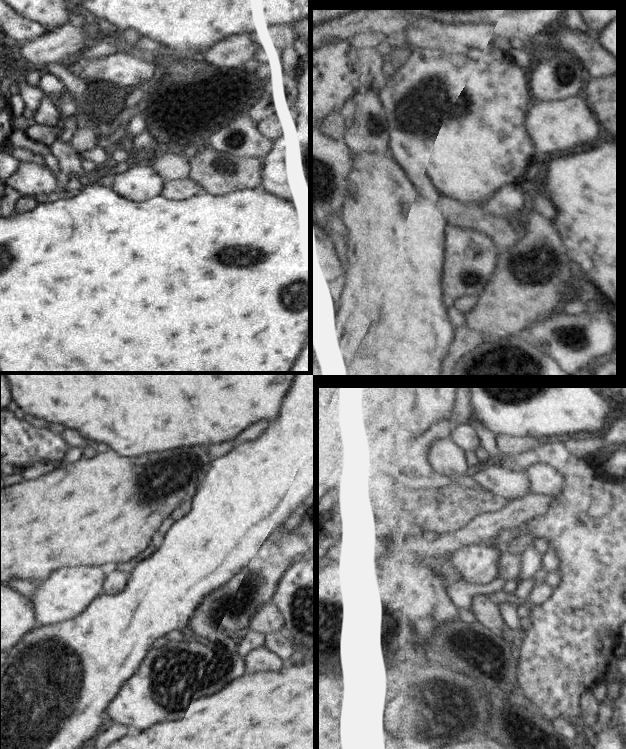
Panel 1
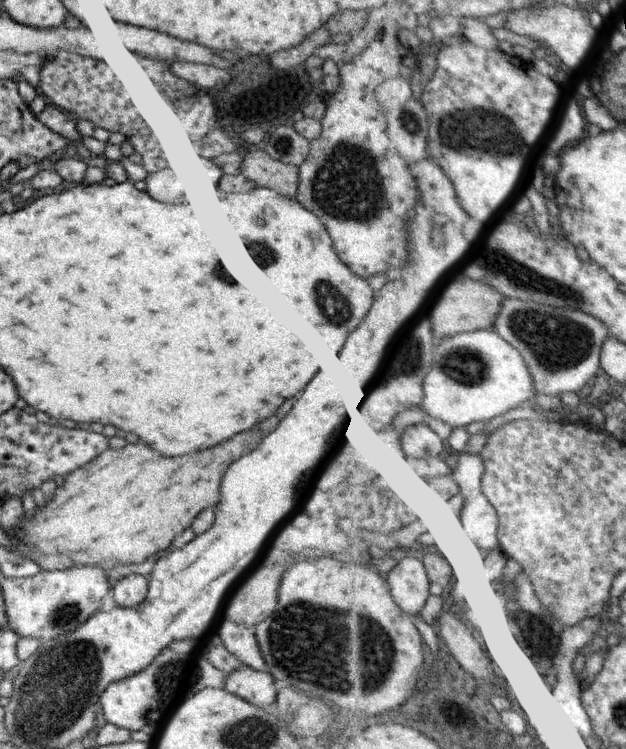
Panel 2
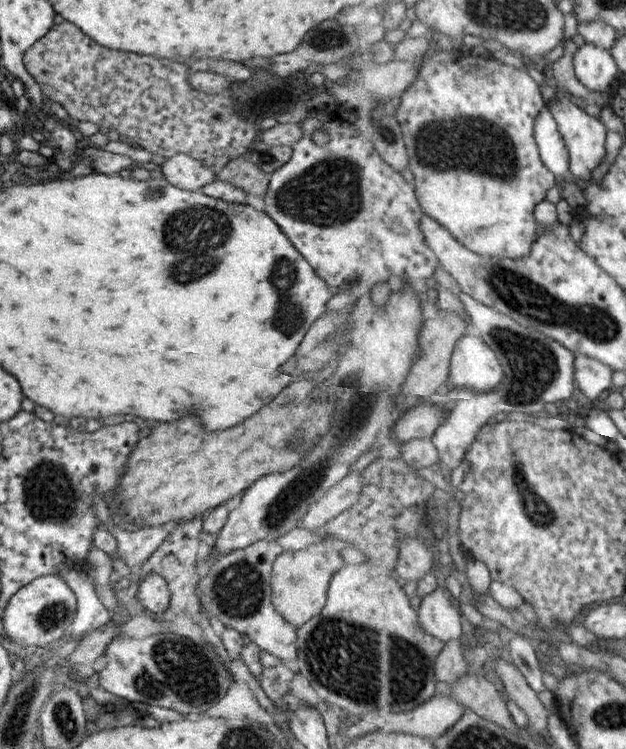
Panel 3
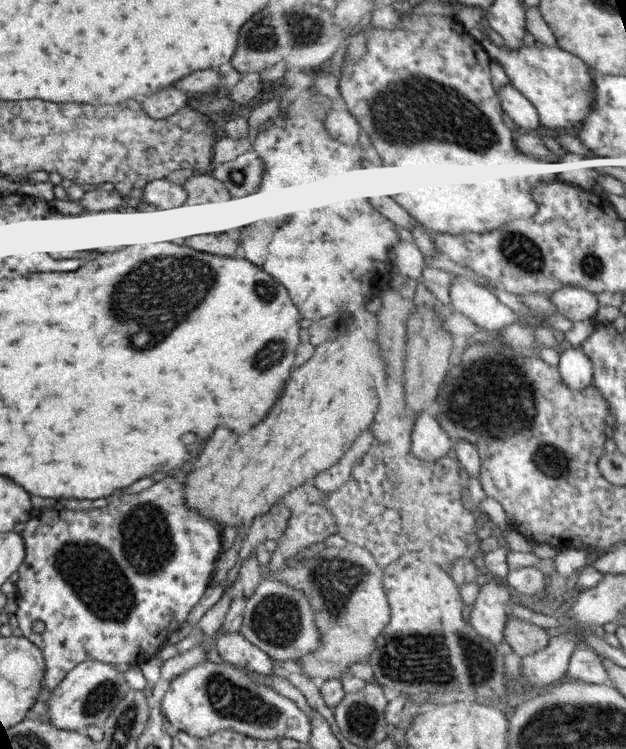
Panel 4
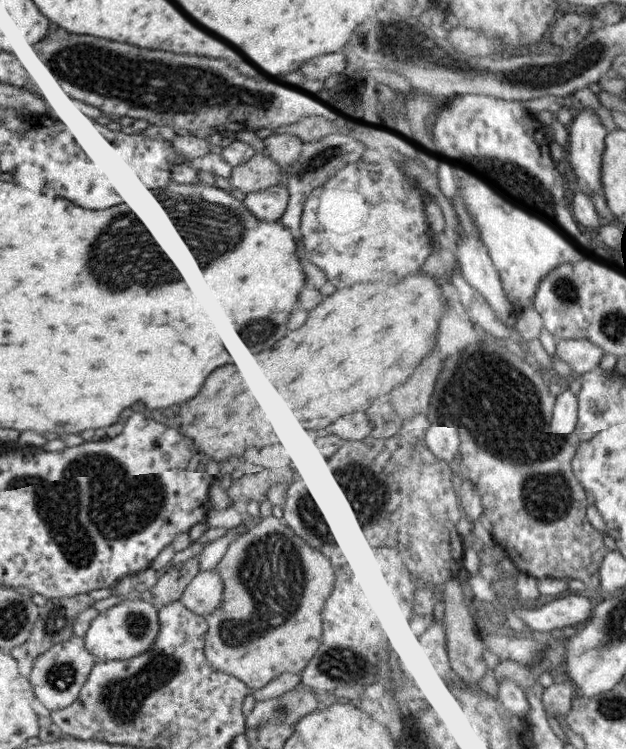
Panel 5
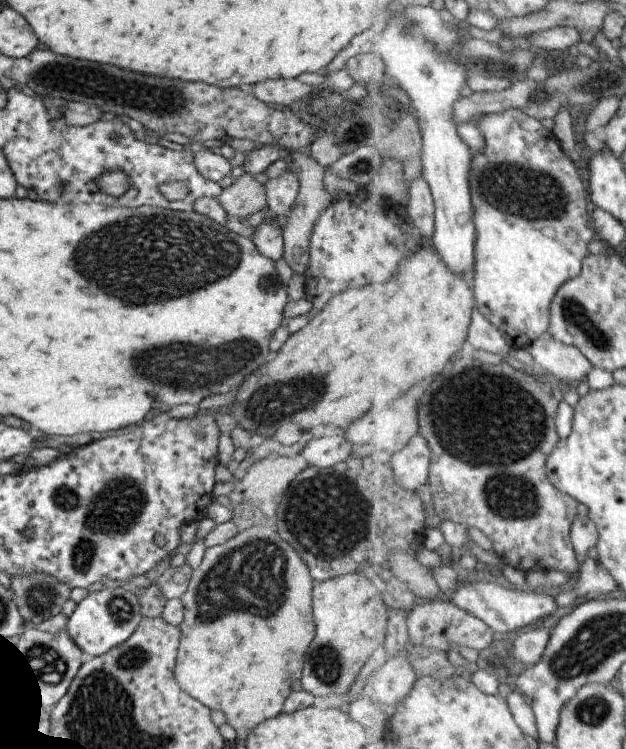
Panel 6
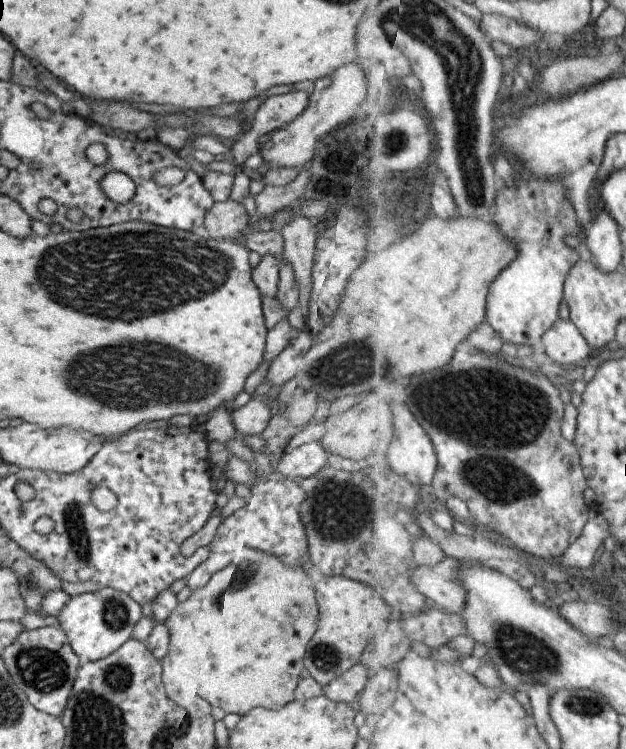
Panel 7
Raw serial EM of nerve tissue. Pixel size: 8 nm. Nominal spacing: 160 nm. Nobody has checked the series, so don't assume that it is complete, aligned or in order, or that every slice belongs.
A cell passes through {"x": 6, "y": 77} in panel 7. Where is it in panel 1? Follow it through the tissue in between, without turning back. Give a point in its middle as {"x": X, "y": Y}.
{"x": 39, "y": 1}

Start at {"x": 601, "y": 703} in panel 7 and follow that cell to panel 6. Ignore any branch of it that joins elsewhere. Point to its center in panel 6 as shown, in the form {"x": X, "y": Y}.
{"x": 592, "y": 729}

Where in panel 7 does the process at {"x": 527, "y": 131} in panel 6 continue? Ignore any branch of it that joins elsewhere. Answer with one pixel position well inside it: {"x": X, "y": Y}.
{"x": 537, "y": 213}

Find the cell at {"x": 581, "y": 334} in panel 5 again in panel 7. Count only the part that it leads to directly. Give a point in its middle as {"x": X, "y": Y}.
{"x": 599, "y": 302}

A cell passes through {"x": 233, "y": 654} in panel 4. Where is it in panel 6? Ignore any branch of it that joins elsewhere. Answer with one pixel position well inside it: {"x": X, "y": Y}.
{"x": 125, "y": 716}

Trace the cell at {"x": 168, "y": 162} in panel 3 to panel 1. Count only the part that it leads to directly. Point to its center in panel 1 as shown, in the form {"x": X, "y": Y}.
{"x": 140, "y": 183}

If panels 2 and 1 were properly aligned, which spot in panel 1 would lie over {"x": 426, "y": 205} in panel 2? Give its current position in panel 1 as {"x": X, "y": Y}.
{"x": 395, "y": 215}

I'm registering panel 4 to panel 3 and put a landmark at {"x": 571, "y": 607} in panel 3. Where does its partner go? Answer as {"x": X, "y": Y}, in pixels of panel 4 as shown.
{"x": 616, "y": 546}

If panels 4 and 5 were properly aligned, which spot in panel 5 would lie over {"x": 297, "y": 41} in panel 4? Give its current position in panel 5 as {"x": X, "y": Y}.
{"x": 383, "y": 59}

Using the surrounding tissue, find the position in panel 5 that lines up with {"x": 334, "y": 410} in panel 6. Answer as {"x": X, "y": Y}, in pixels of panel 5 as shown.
{"x": 338, "y": 395}

